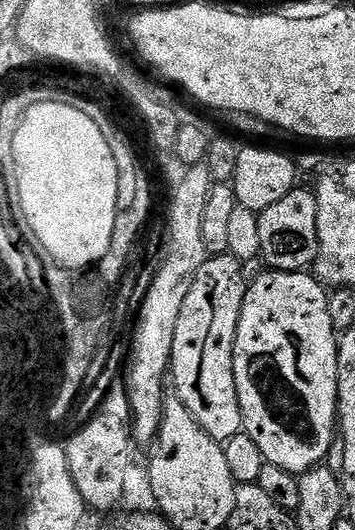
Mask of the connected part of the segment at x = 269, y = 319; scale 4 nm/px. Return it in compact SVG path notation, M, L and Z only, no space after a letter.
M271 270L270 272L266 272L267 274L263 274L259 279L254 283L253 281L247 287L247 298L243 301L242 312L241 312L241 320L238 321L238 330L237 330L237 340L234 341L234 382L237 384L237 394L238 394L238 413L241 421L242 429L244 433L248 434L250 438L252 438L259 446L259 450L262 453L263 458L268 462L275 462L279 467L283 469L290 469L291 460L295 460L296 464L301 467L301 470L312 469L321 463L326 461L327 455L330 452L330 446L334 442L337 436L337 423L339 420L338 417L338 403L337 403L337 394L338 394L338 333L335 332L334 326L331 322L331 314L330 314L330 302L329 297L330 293L328 289L312 274L309 272L288 272L285 270Z

